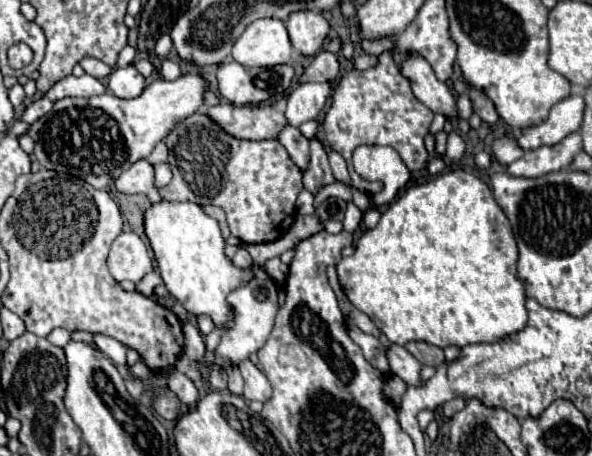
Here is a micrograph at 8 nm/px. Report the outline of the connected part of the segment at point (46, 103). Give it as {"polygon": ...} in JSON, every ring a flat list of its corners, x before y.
{"polygon":[[46,97,34,99,34,101,26,107,22,119,24,119,26,123,34,123,34,121,38,121,42,115,46,115,50,109,52,109,52,101,50,101,50,99,46,99]]}

